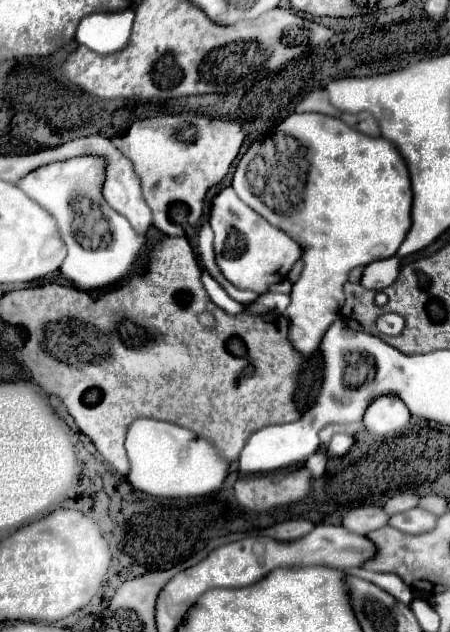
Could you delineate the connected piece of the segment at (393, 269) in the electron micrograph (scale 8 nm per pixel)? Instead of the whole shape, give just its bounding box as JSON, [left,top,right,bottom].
[360,257,400,289]

